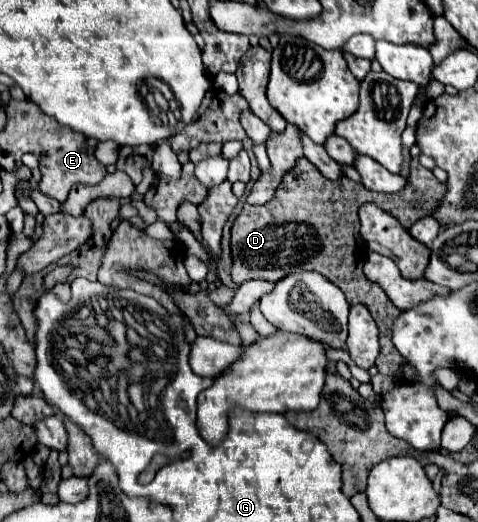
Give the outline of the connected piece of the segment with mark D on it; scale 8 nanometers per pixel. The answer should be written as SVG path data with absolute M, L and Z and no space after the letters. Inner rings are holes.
M299 159L299 163L295 165L293 171L289 171L283 181L279 183L275 197L261 205L261 207L253 207L253 205L243 205L241 213L237 215L237 219L233 221L231 227L231 257L233 257L233 267L231 267L231 279L235 281L235 285L241 285L247 279L267 279L267 281L277 281L283 279L285 275L291 273L301 273L301 271L317 271L323 277L327 277L331 283L337 283L337 287L345 293L349 305L357 305L357 303L365 303L379 327L379 343L381 343L381 353L375 359L375 367L379 369L381 375L395 375L401 365L405 363L403 359L399 359L393 343L391 343L391 325L393 319L401 313L385 295L385 291L371 283L369 279L365 279L363 275L363 263L367 257L367 247L363 247L363 241L359 237L359 217L357 211L363 203L375 203L377 207L381 207L383 211L389 211L397 221L401 221L401 225L405 229L409 229L413 225L413 201L415 201L415 221L433 215L435 209L439 207L443 195L445 195L447 185L437 181L435 175L421 167L417 159L413 159L411 163L411 177L407 181L407 187L395 195L383 195L383 193L375 193L375 191L367 191L361 183L351 181L349 177L343 177L339 181L329 181L325 179L319 169L315 165L311 165L307 159ZM429 177L431 177L431 211L429 211Z

